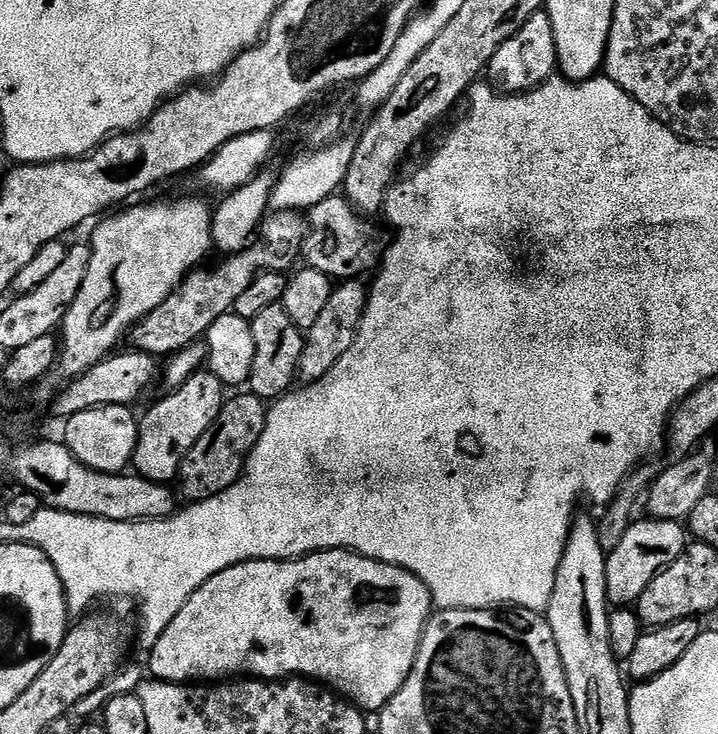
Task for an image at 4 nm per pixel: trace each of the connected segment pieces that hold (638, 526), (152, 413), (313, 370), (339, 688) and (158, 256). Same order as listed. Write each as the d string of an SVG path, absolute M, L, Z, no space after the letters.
M643 519L629 524L626 534L622 534L622 542L618 542L618 546L607 553L606 590L609 605L635 605L636 600L642 598L646 586L654 582L662 569L673 564L690 543L690 533L681 521Z
M201 370L195 372L182 386L171 389L145 416L138 420L136 449L132 455L131 467L145 480L156 484L168 484L175 481L180 474L180 467L190 454L194 442L210 430L218 418L220 409L226 399L226 386L213 372Z
M359 279L337 283L322 314L314 321L314 326L307 328L298 373L301 381L321 380L326 374L330 374L330 370L334 370L334 366L338 366L338 358L342 358L342 354L346 354L346 350L354 346L354 338L360 329L364 311L368 308L369 289L360 284L363 283Z
M332 548L329 552L312 552L309 556L301 556L294 560L247 560L238 566L222 570L222 574L214 574L214 578L210 578L203 584L186 602L186 606L178 610L174 622L166 626L158 642L147 653L148 668L155 679L164 680L168 684L220 682L225 678L255 678L269 682L285 678L307 678L347 698L365 713L376 714L388 705L388 700L394 698L398 690L402 690L416 661L416 651L420 645L424 627L433 611L430 590L426 590L426 586L413 572L407 572L405 568L399 568L393 564L359 556L356 552L345 552L343 548Z
M206 201L170 202L167 206L140 204L137 208L127 208L120 210L125 212L112 214L117 216L104 218L109 220L101 219L92 232L92 253L86 279L82 282L82 290L78 290L78 298L74 298L70 310L65 314L62 325L64 336L62 335L60 359L56 361L54 369L55 375L61 376L61 381L73 380L75 376L81 376L86 370L98 366L107 356L113 355L118 348L116 343L123 336L125 339L136 323L145 320L150 310L162 306L162 302L170 298L172 291L185 276L199 265L196 263L210 252L213 209L210 204L208 208Z

